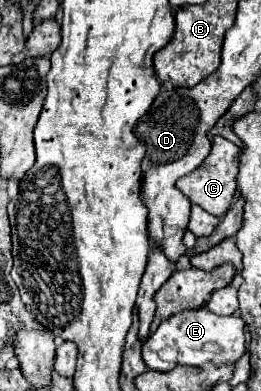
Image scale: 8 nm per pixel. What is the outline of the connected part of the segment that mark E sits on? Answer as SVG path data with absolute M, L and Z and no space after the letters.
M206 307L200 309L184 309L166 321L152 333L142 345L142 359L148 369L168 373L176 365L190 367L210 367L212 363L238 361L244 355L244 321L238 317L222 317L210 313Z

